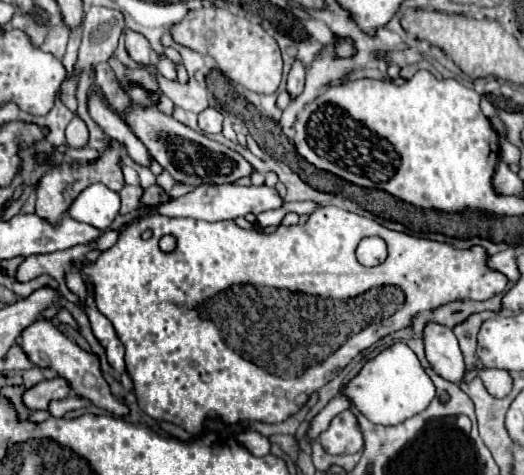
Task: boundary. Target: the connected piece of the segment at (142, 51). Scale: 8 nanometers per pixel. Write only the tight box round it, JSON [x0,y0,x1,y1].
[124,28,152,64]

